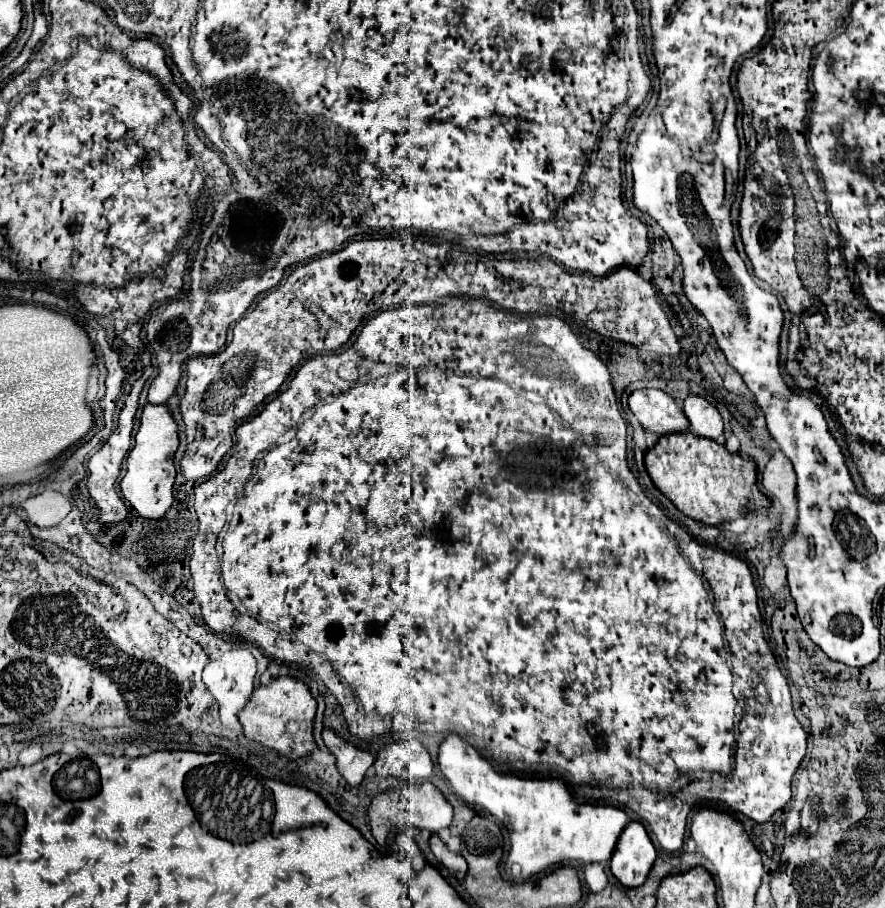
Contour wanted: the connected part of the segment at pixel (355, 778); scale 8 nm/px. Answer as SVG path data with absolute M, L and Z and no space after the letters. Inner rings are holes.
M324 730L322 740L328 746L328 750L336 756L336 768L346 778L346 782L350 786L360 786L366 770L374 764L374 756L370 752L364 752L348 742L344 742L332 730Z

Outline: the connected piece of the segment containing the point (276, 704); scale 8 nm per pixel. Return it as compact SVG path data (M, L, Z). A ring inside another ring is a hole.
M284 676L284 678L274 678L268 686L258 686L248 706L238 716L240 724L244 726L244 736L248 740L254 740L270 750L276 750L288 760L298 760L302 756L308 756L316 748L316 742L312 738L314 714L316 714L316 700L308 692L308 688L302 682ZM288 720L298 722L298 732L294 736L288 736L284 732Z

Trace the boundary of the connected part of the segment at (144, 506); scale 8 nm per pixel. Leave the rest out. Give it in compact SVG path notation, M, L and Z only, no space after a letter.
M146 404L142 418L140 418L140 428L136 432L136 442L134 448L126 460L126 476L120 482L120 490L124 498L130 502L130 506L148 520L158 520L166 514L166 510L174 502L174 452L178 448L178 428L176 422L172 420L168 408Z

